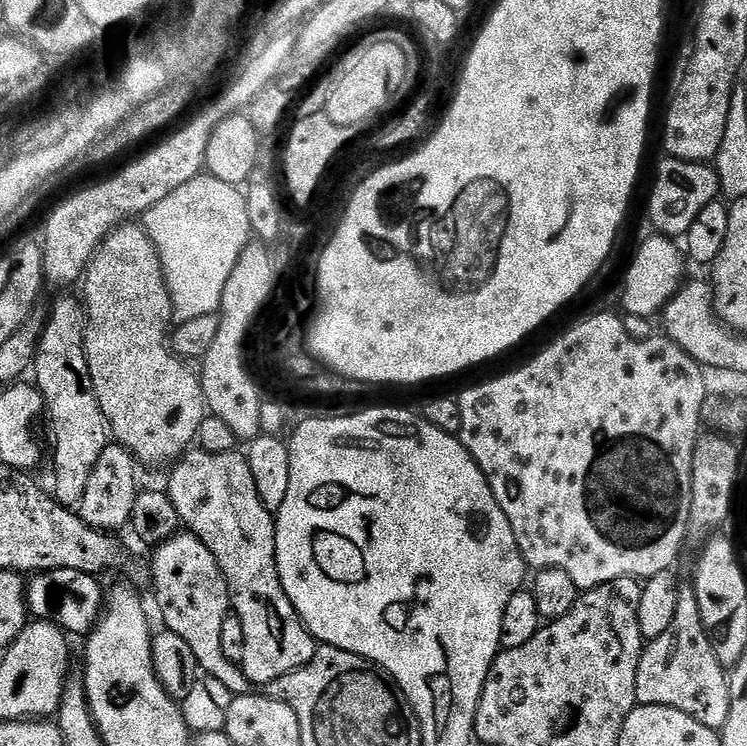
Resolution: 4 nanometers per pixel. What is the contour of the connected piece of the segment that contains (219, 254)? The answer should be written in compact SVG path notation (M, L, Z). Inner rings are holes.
M207 174L195 176L161 202L148 208L142 214L142 227L152 240L163 266L164 280L171 296L173 323L179 325L200 316L217 313L230 273L252 240L244 192L237 185L222 182Z

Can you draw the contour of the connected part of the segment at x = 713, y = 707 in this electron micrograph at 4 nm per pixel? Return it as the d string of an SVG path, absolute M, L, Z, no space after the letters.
M681 583L678 594L678 610L662 638L647 641L646 650L638 662L636 683L637 705L670 706L690 714L702 726L722 730L726 718L730 718L730 676L718 662L710 638L702 626L702 614L698 614L698 598L691 583Z

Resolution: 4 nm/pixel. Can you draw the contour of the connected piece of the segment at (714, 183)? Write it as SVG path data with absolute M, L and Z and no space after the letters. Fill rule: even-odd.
M664 158L656 168L656 181L652 184L652 193L648 196L648 216L657 233L669 238L683 237L690 230L690 222L698 218L702 206L721 195L719 178L715 167L708 164L695 164L685 160Z

